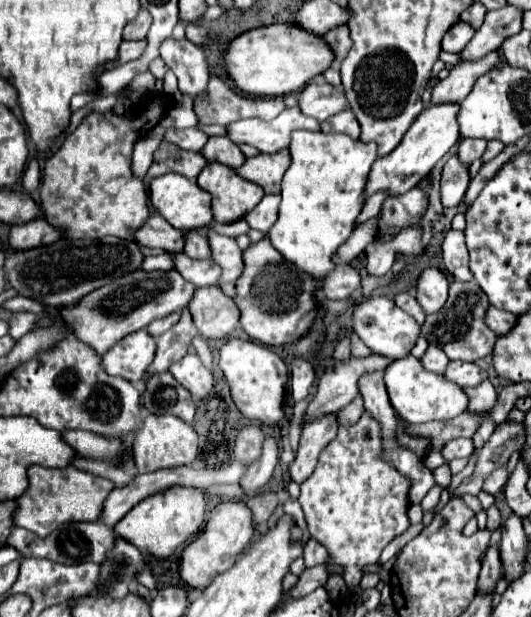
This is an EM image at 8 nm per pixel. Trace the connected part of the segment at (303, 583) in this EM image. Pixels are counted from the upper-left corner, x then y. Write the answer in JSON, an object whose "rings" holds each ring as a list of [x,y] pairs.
{"rings":[[[322,563],[318,567],[312,567],[312,569],[306,569],[302,575],[300,575],[300,581],[298,585],[288,593],[292,597],[304,597],[308,593],[312,593],[316,587],[324,587],[330,579],[330,571],[328,571],[328,563]]]}

